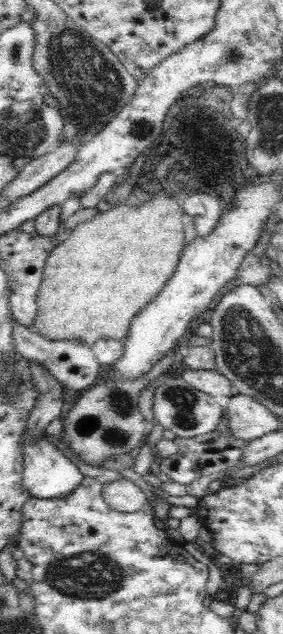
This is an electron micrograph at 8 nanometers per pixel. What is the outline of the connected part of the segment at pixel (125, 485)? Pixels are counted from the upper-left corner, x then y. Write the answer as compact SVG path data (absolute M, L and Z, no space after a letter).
M124 477L106 483L101 491L107 505L115 511L138 512L147 503L146 493Z

